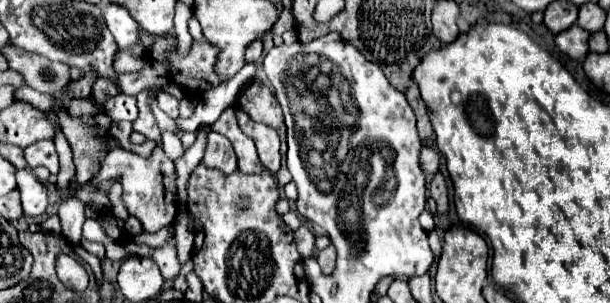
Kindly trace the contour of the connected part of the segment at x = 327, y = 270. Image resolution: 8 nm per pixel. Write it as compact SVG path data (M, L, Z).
M329 245L327 249L323 249L317 255L317 263L321 265L321 269L323 269L325 275L331 275L333 273L333 267L335 267L335 247Z

